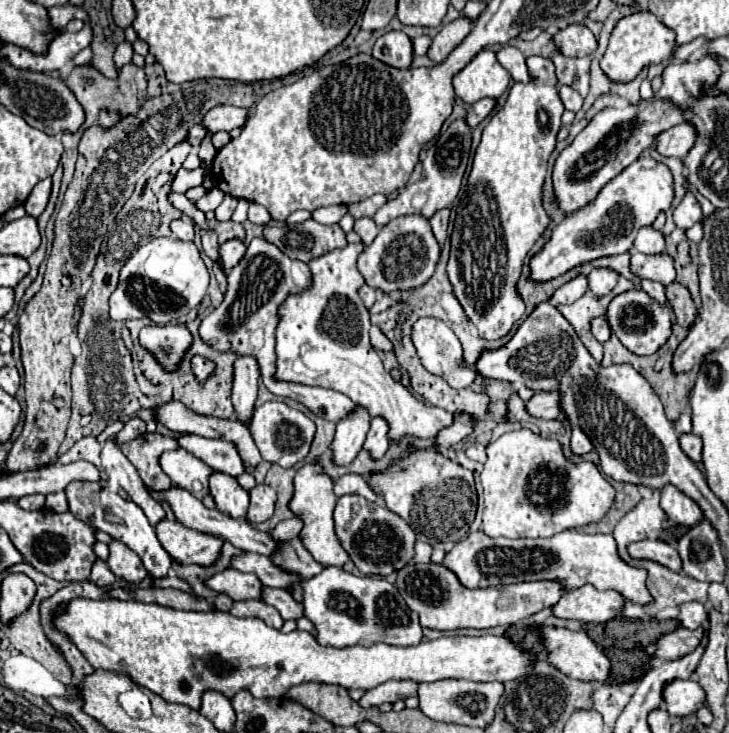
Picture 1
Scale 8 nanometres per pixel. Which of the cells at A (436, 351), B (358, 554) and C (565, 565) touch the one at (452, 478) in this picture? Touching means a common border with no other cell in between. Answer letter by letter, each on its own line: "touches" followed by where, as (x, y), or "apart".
A: apart
B: touches (401, 518)
C: touches (461, 539)

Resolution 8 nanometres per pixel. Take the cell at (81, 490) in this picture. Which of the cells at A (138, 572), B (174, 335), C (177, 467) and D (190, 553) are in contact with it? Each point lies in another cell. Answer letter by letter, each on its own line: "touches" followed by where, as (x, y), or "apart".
A: touches (135, 552)
B: apart
C: apart
D: touches (162, 546)

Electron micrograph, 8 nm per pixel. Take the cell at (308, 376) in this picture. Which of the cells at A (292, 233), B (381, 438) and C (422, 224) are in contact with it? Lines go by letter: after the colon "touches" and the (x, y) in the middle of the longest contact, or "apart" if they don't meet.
A: touches (327, 252)
B: touches (386, 423)
C: touches (357, 265)

